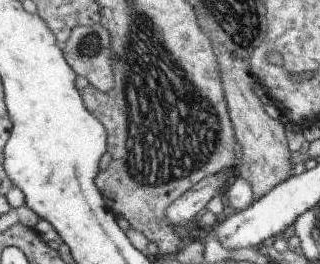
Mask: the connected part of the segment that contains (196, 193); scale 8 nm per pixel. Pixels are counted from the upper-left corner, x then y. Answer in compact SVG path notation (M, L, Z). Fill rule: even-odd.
M220 171L216 175L205 178L202 182L192 187L183 197L178 198L168 210L166 218L183 229L192 218L199 218L206 210L206 204L214 196L222 196L232 181L233 177L226 171Z

